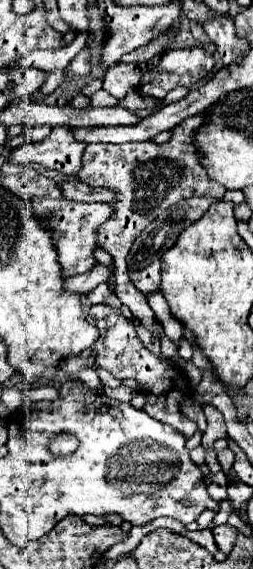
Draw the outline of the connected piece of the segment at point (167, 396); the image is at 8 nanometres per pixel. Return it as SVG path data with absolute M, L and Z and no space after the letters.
M104 304L90 308L88 322L100 330L100 338L80 354L60 360L59 369L64 372L64 376L76 378L76 374L84 368L102 368L118 380L134 378L142 386L142 390L154 394L154 398L148 398L144 412L148 412L152 418L156 418L164 424L174 426L176 430L184 432L186 436L192 436L198 428L196 422L184 418L182 412L178 412L182 396L188 392L188 386L184 382L184 376L174 366L170 366L170 360L164 356L154 356L148 348L144 348L144 344L136 336L134 324L128 322L120 312L110 312L110 308Z

